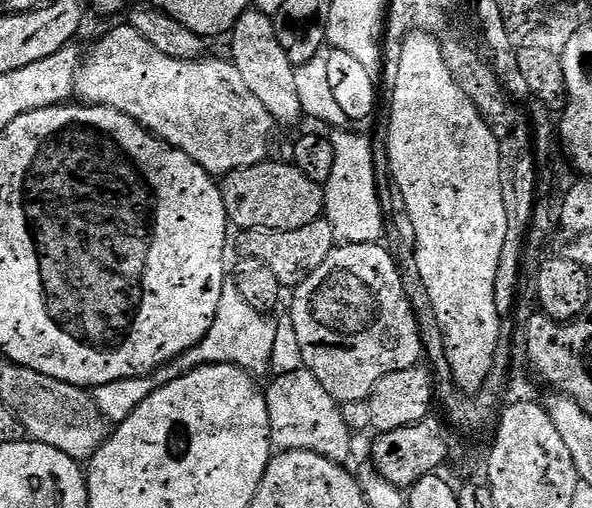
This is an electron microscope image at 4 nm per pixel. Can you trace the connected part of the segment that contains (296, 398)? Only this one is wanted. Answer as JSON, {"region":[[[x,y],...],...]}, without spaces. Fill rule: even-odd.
{"region":[[[304,367],[293,374],[275,376],[272,381],[265,388],[272,449],[279,452],[305,450],[330,460],[347,462],[351,456],[351,432],[343,417],[344,409],[331,397],[329,390],[325,390],[325,386],[321,386],[321,382]]]}

